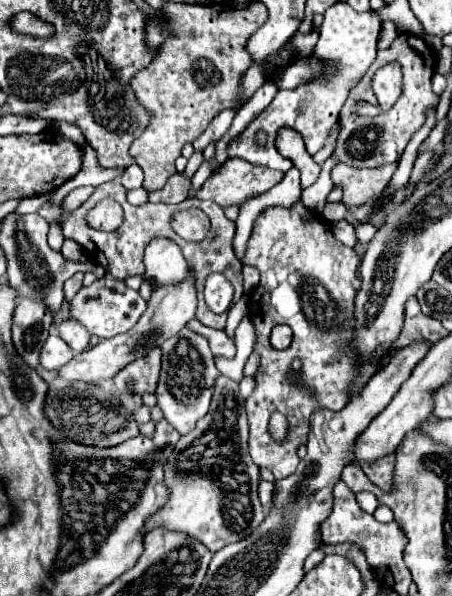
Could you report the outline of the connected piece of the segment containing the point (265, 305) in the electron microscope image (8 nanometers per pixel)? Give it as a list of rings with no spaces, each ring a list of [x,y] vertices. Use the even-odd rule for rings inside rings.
[[[297,202],[291,210],[287,208],[267,208],[263,214],[259,214],[253,222],[253,232],[247,242],[245,256],[241,258],[243,264],[255,266],[261,272],[261,282],[259,288],[253,292],[249,310],[251,310],[251,320],[257,328],[257,342],[255,350],[261,354],[261,366],[255,376],[255,390],[247,398],[247,416],[249,416],[249,426],[251,426],[251,436],[249,436],[249,454],[255,464],[267,466],[273,470],[275,478],[287,478],[295,472],[299,464],[297,448],[301,444],[307,444],[309,436],[309,416],[317,408],[329,408],[333,412],[339,412],[345,408],[345,402],[349,400],[349,388],[353,380],[357,378],[357,354],[353,354],[353,348],[349,348],[349,342],[353,338],[353,302],[355,296],[361,288],[361,278],[359,278],[359,262],[361,258],[353,248],[341,246],[333,234],[327,222],[323,220],[313,220],[313,222],[303,222],[301,214],[305,212],[305,206]],[[277,324],[287,324],[293,330],[293,344],[287,350],[275,350],[269,344],[269,334],[273,326]],[[293,358],[301,358],[303,370],[305,370],[305,384],[293,386],[285,380],[285,372],[289,370],[289,364]],[[279,410],[287,416],[289,420],[289,438],[283,444],[275,444],[269,436],[267,424],[269,416]]]

